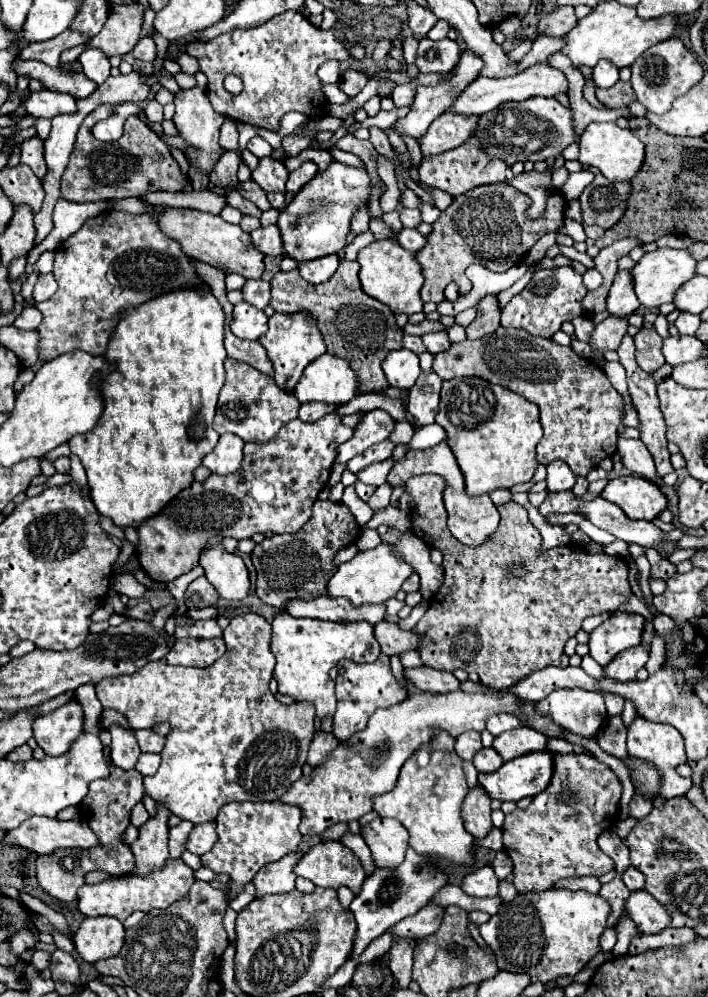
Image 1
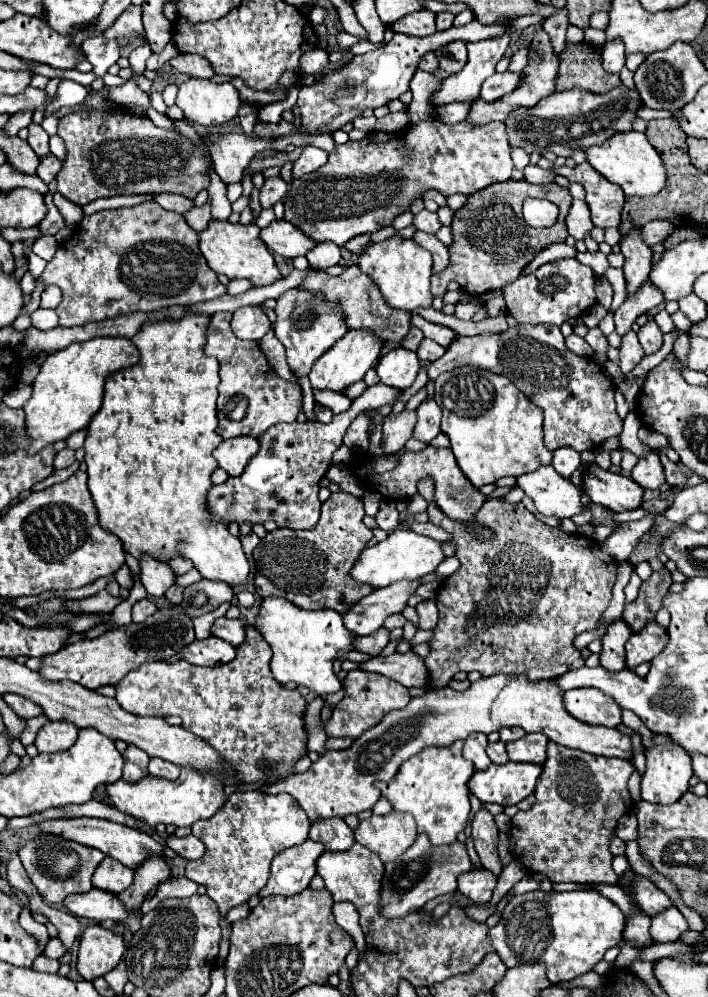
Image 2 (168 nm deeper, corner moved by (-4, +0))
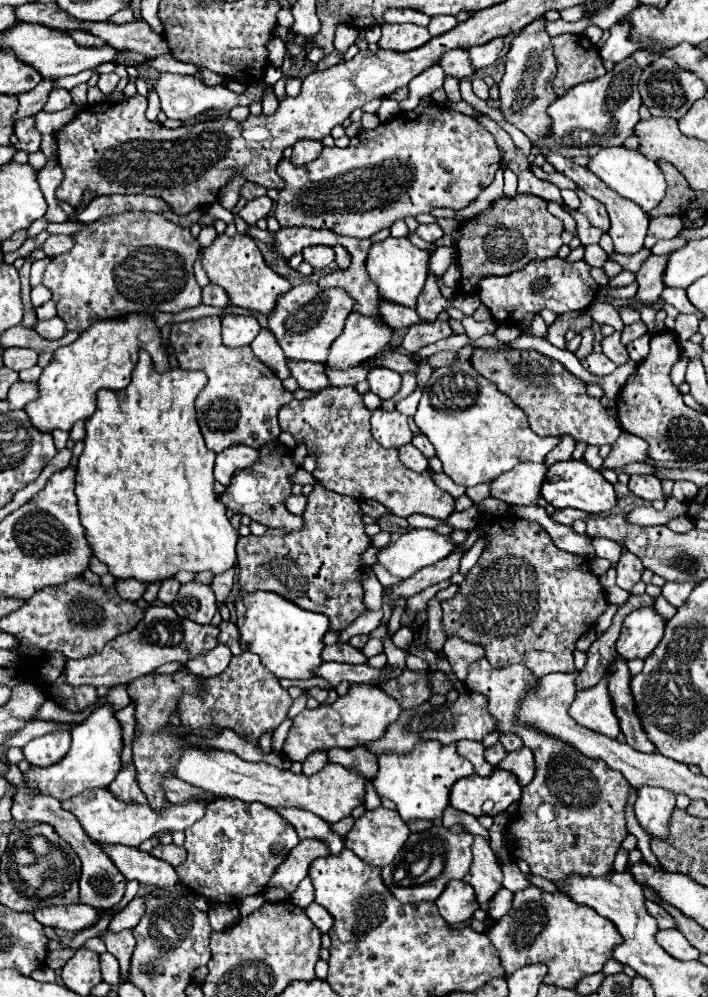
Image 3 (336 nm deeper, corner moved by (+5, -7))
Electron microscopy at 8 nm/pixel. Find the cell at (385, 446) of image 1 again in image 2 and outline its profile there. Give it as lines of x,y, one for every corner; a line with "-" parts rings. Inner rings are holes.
403,410
399,414
389,414
383,420
383,448
387,454
393,454
405,446
413,436
413,426
417,422
415,410

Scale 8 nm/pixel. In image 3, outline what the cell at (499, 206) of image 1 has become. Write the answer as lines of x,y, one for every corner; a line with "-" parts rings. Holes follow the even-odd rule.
536,195
498,197
486,211
472,217
460,227
462,237
456,243
458,267
462,273
458,289
464,295
476,293
482,277
500,277
524,269
530,261
556,257
562,247
560,233
564,225
548,211
548,203

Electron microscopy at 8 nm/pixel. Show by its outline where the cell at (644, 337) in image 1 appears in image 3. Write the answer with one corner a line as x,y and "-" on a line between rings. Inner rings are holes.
638,321
638,323
634,323
634,325
628,325
628,327
624,327
624,331
622,331
622,343
624,343
624,345
630,345
632,341
640,339
640,337
646,335
646,333
648,333
648,329
646,329
646,325
644,325
642,321

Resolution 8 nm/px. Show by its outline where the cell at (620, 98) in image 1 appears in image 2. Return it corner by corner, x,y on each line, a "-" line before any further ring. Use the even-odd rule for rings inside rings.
565,42
565,46
567,46
565,52
561,52
556,91
578,87
589,92
604,94
605,90
615,88
621,82
619,74
609,74
603,70
601,54
591,44
-
595,60
599,60
599,66

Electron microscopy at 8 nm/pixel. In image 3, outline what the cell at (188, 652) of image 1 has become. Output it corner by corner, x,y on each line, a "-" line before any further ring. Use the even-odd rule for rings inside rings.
216,645
212,651
208,651
208,655
200,655
200,659
190,659
186,663
186,669
194,671
194,675
198,677
214,677
228,667
230,657
232,653
226,645

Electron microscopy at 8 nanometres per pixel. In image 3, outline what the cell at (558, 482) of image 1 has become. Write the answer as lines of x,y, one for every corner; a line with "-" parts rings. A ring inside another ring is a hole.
564,435
562,437
562,441
546,455
546,459
544,459
544,465
546,467
550,467
552,463
560,463
560,461
568,461
570,459
570,455
572,455
572,451
574,451
574,439
572,437
568,437
568,435

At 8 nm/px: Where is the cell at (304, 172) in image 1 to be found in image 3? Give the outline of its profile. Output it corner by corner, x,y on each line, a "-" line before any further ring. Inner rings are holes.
302,139
300,143
296,143
292,147
292,163
294,165
304,165
310,163
312,159
318,159
320,151
322,151
322,143
320,141
312,141
312,139

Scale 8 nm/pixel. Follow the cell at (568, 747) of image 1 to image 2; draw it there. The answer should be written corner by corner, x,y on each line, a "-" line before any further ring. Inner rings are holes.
635,769
635,772
633,772
633,778
630,778
628,781
628,790
634,804
641,800
640,796
641,778
642,776

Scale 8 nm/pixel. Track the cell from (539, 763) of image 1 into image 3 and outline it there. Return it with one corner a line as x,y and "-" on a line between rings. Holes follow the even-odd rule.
496,767
492,771
492,775
488,775
488,777
470,775
470,777
460,779
452,787
450,805
458,811
480,817
482,815
482,803
486,799
492,799
494,809
490,815
494,817
494,815
506,811
512,803
516,803
520,799
520,795
522,795
522,787
520,787
516,775

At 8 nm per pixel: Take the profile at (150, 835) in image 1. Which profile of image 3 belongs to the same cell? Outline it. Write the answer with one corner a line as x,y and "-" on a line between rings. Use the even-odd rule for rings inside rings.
124,929
124,931
118,931
118,933
114,933
114,931
102,931
100,935
98,935
104,943
106,943
106,947
108,947
108,951
118,959
118,963
120,963
120,975
122,975
122,981
128,977
128,967
130,967
130,955
132,955
132,951
134,951
134,935
132,935
132,931
130,929

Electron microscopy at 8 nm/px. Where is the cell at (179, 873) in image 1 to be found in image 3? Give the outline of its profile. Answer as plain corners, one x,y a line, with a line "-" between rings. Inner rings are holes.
76,903
76,905
52,905
52,907
36,909
34,917
42,925
78,933
78,931
88,929
88,927
92,927
96,923
98,911
94,907
84,905
84,903

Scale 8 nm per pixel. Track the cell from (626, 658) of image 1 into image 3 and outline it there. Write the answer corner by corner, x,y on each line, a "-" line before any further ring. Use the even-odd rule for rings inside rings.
652,607
632,611
622,627
622,633
616,641
616,651
626,661
646,659
656,645
662,641
664,621
656,615

